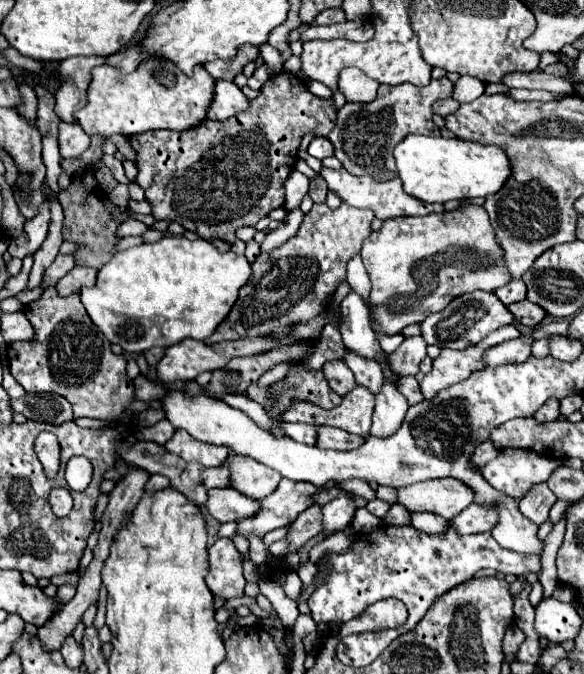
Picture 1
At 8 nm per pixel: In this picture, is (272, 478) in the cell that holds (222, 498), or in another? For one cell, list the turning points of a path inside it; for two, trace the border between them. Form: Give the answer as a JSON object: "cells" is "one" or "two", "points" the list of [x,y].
{"cells":"two","points":[[231,486],[234,489],[236,489],[236,491],[240,491],[240,493],[243,493],[244,495],[251,497],[252,499],[259,500]]}

